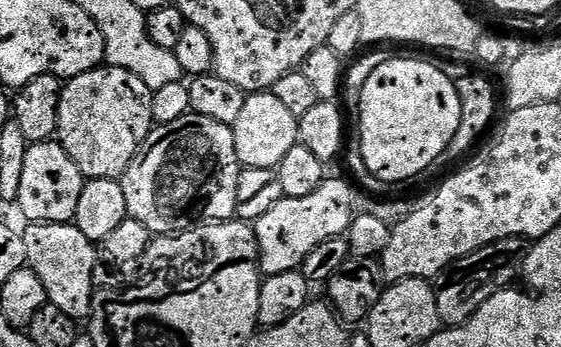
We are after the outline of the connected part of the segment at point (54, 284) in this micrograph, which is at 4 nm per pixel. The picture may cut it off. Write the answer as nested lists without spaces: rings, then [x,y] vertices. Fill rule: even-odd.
[[[74,223],[66,225],[29,224],[23,230],[28,256],[27,268],[34,270],[46,287],[48,304],[66,311],[73,319],[91,318],[96,285],[97,246]]]

